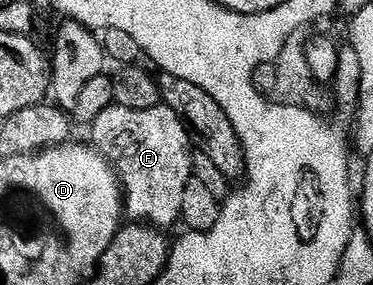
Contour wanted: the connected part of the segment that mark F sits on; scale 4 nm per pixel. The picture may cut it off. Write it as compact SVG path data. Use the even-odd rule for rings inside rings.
M115 104L104 112L100 112L98 117L93 119L92 126L94 126L95 138L93 141L99 147L107 146L102 148L108 151L109 157L116 163L117 173L124 185L125 213L129 217L131 214L134 217L131 219L139 223L159 228L167 228L166 226L174 226L180 222L185 208L185 192L188 184L195 177L194 156L196 153L195 147L190 147L192 134L182 115L165 105L133 110Z

